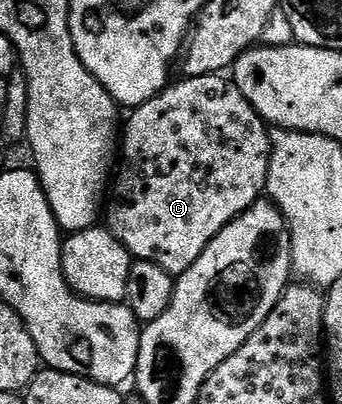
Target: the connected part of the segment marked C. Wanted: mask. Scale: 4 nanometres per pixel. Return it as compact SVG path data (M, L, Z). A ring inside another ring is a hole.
M224 74L181 77L151 101L132 108L130 115L119 139L119 166L107 199L107 226L134 260L151 261L180 277L226 225L266 194L270 128Z

